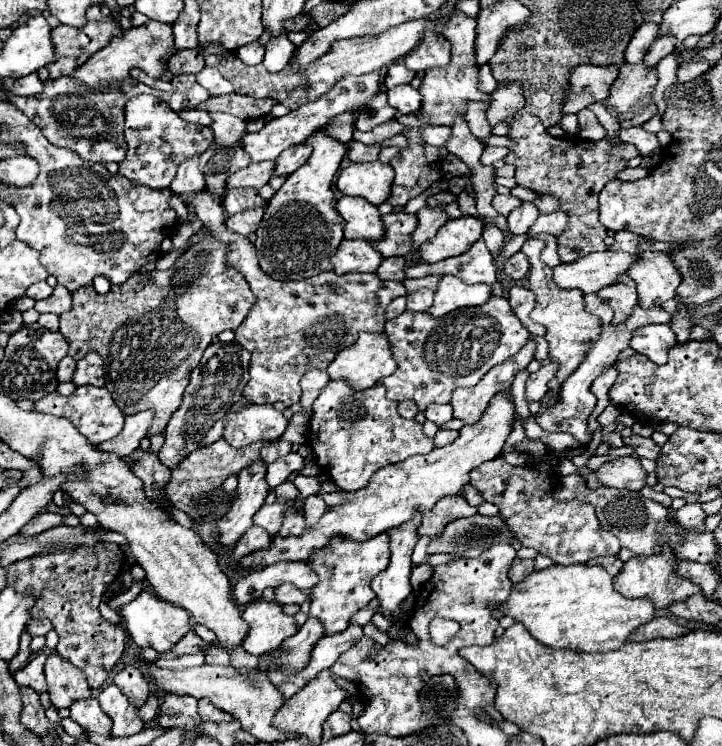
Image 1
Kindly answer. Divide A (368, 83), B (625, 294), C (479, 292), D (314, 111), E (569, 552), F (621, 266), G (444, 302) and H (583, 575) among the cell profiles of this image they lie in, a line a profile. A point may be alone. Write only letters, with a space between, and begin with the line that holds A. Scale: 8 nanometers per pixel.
A D
B
C G
E
F
H

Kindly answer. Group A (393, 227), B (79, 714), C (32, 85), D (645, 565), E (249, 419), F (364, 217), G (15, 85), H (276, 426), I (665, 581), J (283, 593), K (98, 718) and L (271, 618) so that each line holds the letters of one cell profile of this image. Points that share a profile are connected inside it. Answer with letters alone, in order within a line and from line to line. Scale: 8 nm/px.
A
B K
C G
D I
E H
F
J
L

